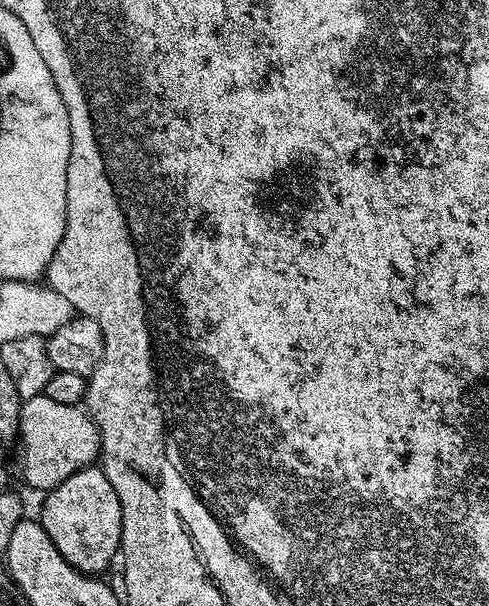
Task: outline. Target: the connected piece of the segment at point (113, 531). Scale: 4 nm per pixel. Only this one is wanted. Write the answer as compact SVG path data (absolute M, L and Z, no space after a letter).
M91 465L72 473L72 477L45 492L43 499L41 525L64 561L85 575L98 577L109 572L110 562L115 562L122 546L122 506L101 466Z

